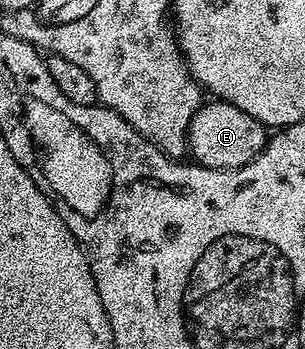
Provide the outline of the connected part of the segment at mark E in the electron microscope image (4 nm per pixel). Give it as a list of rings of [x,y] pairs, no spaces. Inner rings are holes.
[[[208,101],[196,110],[196,116],[188,126],[186,151],[193,155],[199,166],[212,173],[233,171],[258,157],[270,135],[263,123],[259,123],[250,113],[238,109],[229,103]]]

